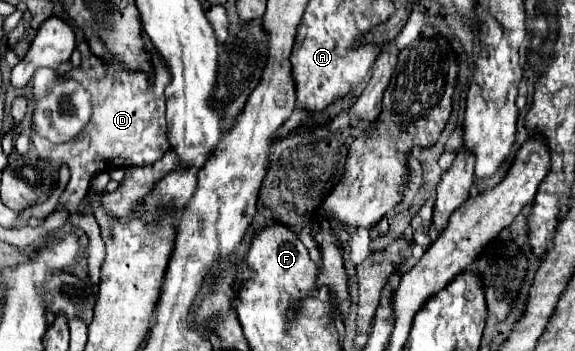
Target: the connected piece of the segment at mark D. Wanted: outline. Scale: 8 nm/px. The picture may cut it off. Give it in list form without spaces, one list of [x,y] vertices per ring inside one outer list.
[[[143,32],[145,50],[151,54],[153,62],[153,82],[145,72],[133,72],[123,66],[109,66],[99,56],[91,54],[85,40],[77,46],[81,52],[81,66],[67,72],[65,78],[79,80],[83,88],[87,88],[91,102],[93,102],[93,116],[91,124],[83,130],[83,136],[79,140],[71,140],[67,144],[51,144],[47,140],[39,140],[37,132],[31,128],[33,146],[39,152],[39,158],[49,162],[53,168],[53,174],[58,176],[61,165],[67,164],[71,178],[59,196],[59,202],[55,210],[67,210],[69,218],[73,212],[77,212],[79,204],[87,196],[89,184],[95,178],[95,172],[109,172],[113,168],[131,168],[131,166],[151,166],[155,160],[161,160],[163,154],[169,150],[167,144],[167,124],[163,120],[165,112],[165,86],[171,76],[167,76],[167,68],[163,68],[163,60],[159,60],[159,54],[155,52],[155,46],[151,40],[147,40],[147,34]]]

